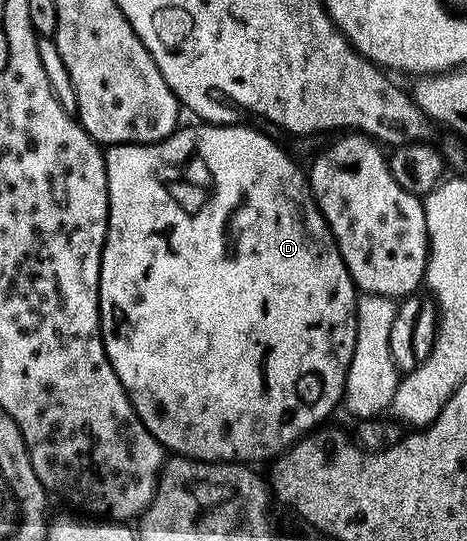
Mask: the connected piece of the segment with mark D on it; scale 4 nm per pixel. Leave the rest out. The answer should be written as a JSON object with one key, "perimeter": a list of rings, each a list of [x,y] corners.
{"perimeter":[[[205,121],[197,124],[199,127],[179,126],[167,139],[158,143],[115,143],[105,148],[106,180],[108,181],[108,225],[106,226],[106,244],[102,250],[102,264],[100,265],[100,285],[98,286],[98,316],[102,326],[102,340],[108,361],[120,381],[120,385],[130,398],[134,412],[140,421],[158,438],[163,448],[172,450],[187,459],[204,459],[207,463],[245,463],[258,465],[261,459],[274,461],[283,453],[290,450],[299,439],[321,428],[322,423],[334,411],[334,406],[342,403],[342,395],[346,391],[346,370],[352,361],[352,353],[356,349],[356,305],[359,292],[354,286],[352,277],[344,265],[344,257],[332,237],[329,225],[318,208],[314,194],[310,192],[307,176],[294,164],[294,159],[274,139],[269,139],[262,131],[254,127],[234,127],[235,125],[215,125]]]}

